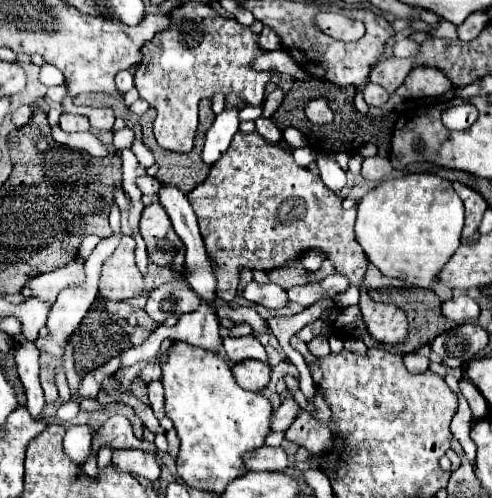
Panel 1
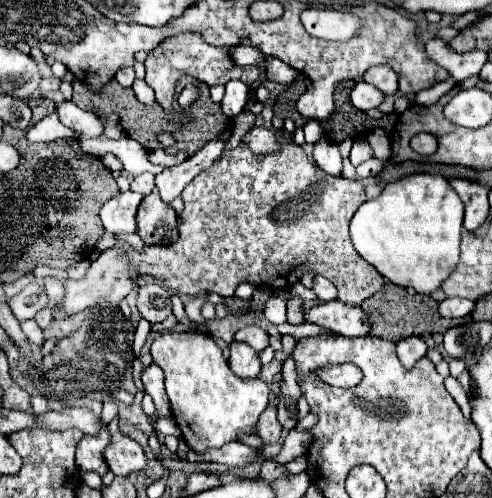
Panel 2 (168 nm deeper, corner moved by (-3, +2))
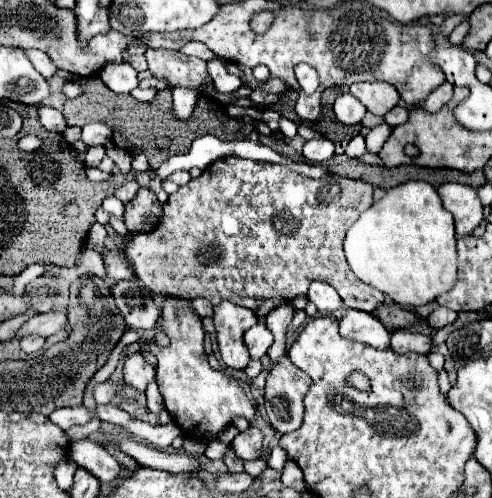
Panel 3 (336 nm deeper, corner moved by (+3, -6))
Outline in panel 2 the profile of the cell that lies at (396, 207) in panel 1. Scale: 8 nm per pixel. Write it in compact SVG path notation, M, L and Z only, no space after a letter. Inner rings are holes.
M411 174L391 182L375 200L367 200L351 220L351 240L365 262L375 266L389 282L415 288L419 294L431 294L455 270L459 260L459 242L463 230L463 202L451 184L439 174Z

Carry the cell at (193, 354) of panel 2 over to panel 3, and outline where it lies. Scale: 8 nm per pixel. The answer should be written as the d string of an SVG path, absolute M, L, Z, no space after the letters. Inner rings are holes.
M177 298L163 300L161 328L171 338L171 344L167 348L159 348L155 344L141 344L141 346L145 346L143 350L149 350L159 360L157 384L165 398L165 408L171 412L173 420L181 426L185 436L209 440L215 438L219 432L223 432L231 424L233 416L243 416L247 420L253 420L255 408L247 400L237 380L209 366L203 348L205 332L193 304L189 300L177 300Z

